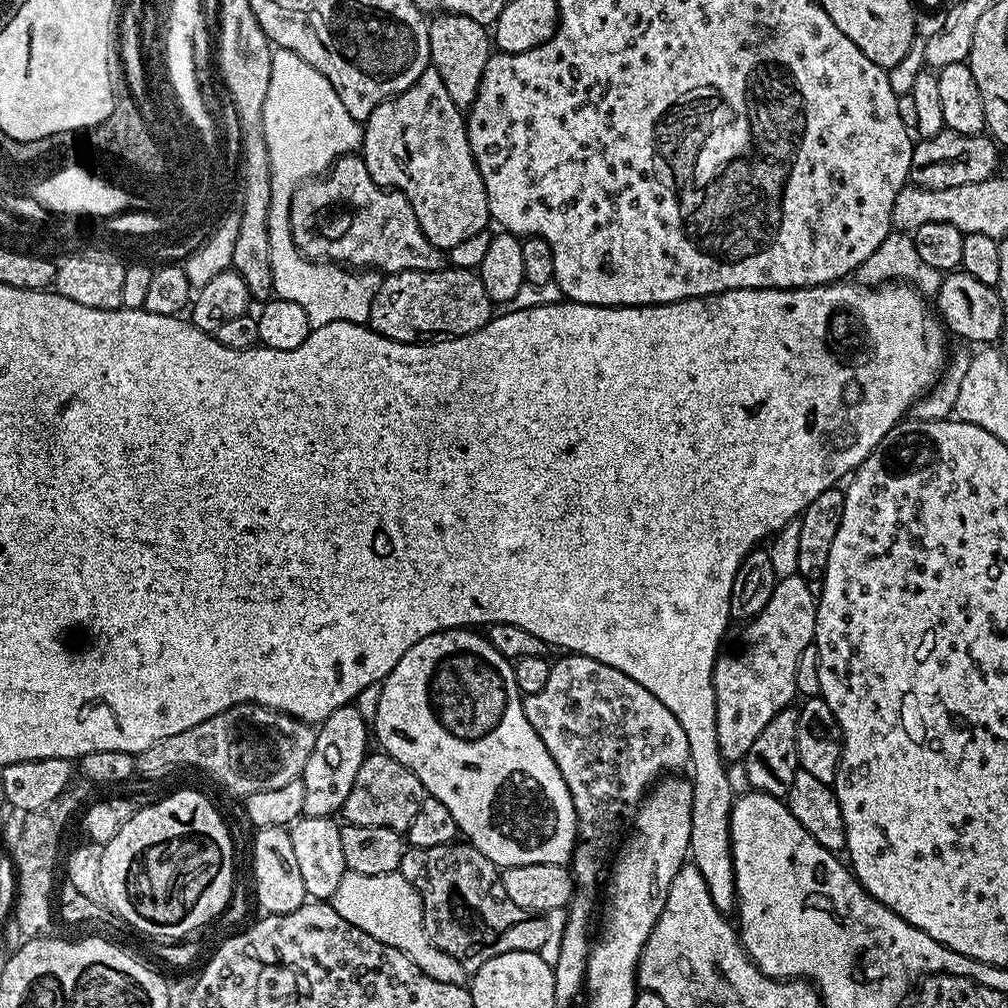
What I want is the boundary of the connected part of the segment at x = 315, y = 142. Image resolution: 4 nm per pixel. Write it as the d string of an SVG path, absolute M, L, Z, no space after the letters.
M276 48L272 53L270 90L266 90L266 102L262 106L260 127L264 134L268 161L270 162L270 212L268 233L270 234L270 270L272 291L279 299L298 302L306 310L313 328L321 328L330 322L364 322L368 318L368 304L374 302L378 276L372 270L353 270L331 262L317 262L302 255L292 241L290 230L290 202L296 189L306 180L313 179L332 167L340 156L355 153L361 147L364 130L361 121L350 118L350 110L342 106L342 98L330 86L330 82L314 66L302 62L298 54L285 48Z

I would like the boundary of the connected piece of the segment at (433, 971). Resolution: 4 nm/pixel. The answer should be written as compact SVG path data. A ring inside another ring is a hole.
M345 871L342 882L338 882L338 890L332 895L330 901L332 908L350 922L350 926L358 926L358 930L366 930L370 938L378 938L378 942L386 942L386 946L394 946L414 966L418 966L430 978L447 984L463 985L466 980L464 967L450 954L438 950L430 942L430 938L424 929L424 903L420 900L420 894L416 887L398 872L390 874L354 874Z

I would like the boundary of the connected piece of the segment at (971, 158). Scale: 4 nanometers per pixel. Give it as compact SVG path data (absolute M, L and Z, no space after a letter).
M945 129L913 145L909 181L917 188L950 189L991 179L997 172L999 147L991 137L960 135Z

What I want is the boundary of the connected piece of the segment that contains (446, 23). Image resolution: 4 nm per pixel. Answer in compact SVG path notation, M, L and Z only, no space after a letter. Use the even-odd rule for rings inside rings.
M439 13L429 21L428 37L432 55L431 67L438 70L450 98L454 98L457 106L462 110L471 108L478 94L478 82L482 82L482 70L486 70L490 55L489 29L465 15Z

